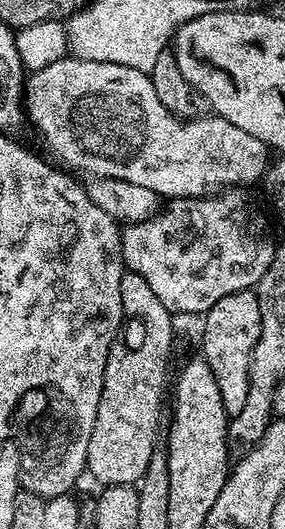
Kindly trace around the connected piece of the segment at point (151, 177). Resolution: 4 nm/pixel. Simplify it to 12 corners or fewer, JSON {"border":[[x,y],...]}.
{"border":[[58,59],[25,115],[88,176],[168,200],[260,182],[267,144],[150,74]]}

